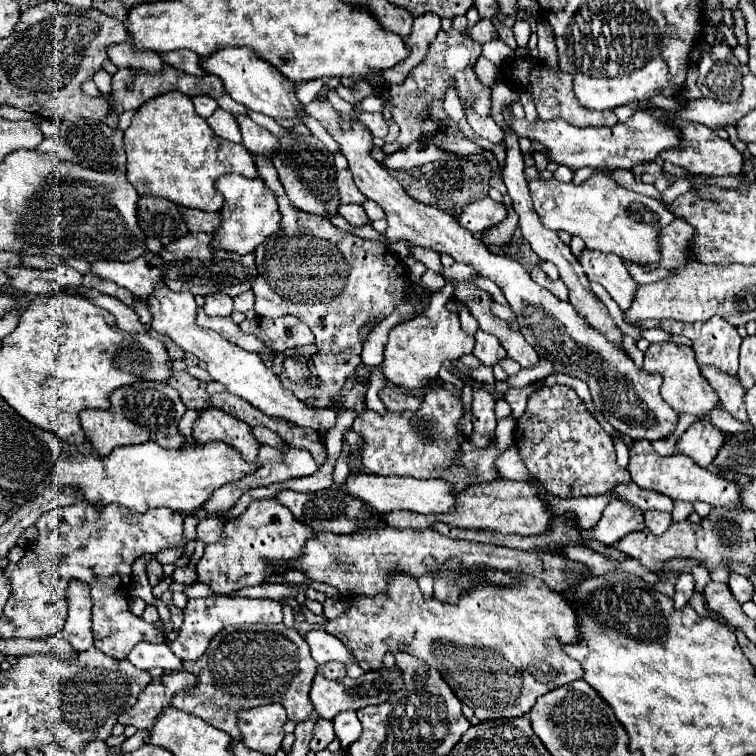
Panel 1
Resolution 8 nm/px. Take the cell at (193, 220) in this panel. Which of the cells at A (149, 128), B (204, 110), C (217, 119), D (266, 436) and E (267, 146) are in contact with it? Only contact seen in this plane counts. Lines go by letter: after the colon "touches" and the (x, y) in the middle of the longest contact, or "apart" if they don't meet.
A: touches (199, 209)
B: apart
C: apart
D: apart
E: apart

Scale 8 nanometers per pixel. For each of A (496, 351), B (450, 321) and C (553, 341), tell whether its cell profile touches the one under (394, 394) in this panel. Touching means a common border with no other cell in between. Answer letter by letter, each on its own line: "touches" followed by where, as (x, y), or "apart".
A: apart
B: touches (406, 390)
C: apart

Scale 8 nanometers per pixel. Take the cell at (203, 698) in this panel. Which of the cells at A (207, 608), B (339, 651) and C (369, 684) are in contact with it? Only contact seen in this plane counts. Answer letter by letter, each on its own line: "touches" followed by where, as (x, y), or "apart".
A: touches (227, 626)
B: touches (310, 652)
C: touches (309, 690)

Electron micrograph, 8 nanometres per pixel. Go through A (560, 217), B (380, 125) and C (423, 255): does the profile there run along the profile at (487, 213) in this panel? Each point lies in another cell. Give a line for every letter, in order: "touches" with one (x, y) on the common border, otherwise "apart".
A: apart
B: apart
C: apart

